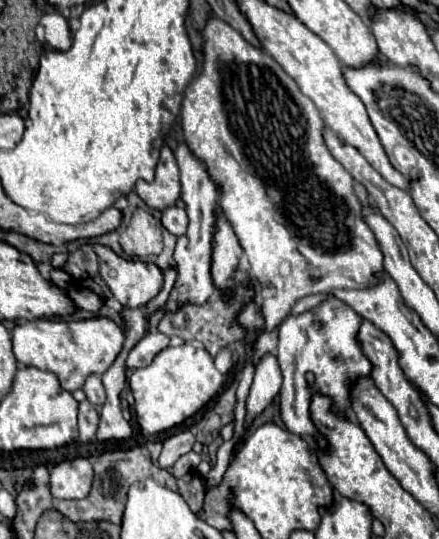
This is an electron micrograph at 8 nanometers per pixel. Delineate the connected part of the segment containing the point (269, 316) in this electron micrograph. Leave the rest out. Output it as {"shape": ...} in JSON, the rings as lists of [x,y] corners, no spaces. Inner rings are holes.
{"shape":[[[211,16],[205,30],[203,30],[203,40],[205,40],[203,42],[203,50],[205,50],[203,70],[185,90],[185,98],[183,98],[183,106],[181,106],[183,134],[185,134],[185,142],[195,152],[195,156],[199,156],[201,160],[205,160],[205,164],[209,164],[209,172],[211,172],[215,184],[219,186],[219,206],[221,206],[225,218],[229,220],[229,224],[233,226],[233,232],[235,232],[239,244],[249,258],[251,276],[257,280],[259,294],[263,298],[261,310],[263,310],[263,318],[265,318],[265,332],[275,330],[281,324],[281,320],[291,312],[295,302],[301,300],[303,296],[329,294],[335,288],[355,290],[355,288],[369,288],[369,286],[379,284],[379,278],[375,274],[383,272],[383,252],[381,252],[381,248],[375,240],[375,234],[371,232],[371,228],[363,220],[363,214],[361,214],[363,206],[353,192],[353,176],[331,156],[331,152],[325,146],[325,138],[323,138],[325,122],[323,122],[321,112],[315,108],[315,104],[305,94],[301,94],[295,80],[271,56],[267,56],[263,50],[251,46],[227,22]]]}

